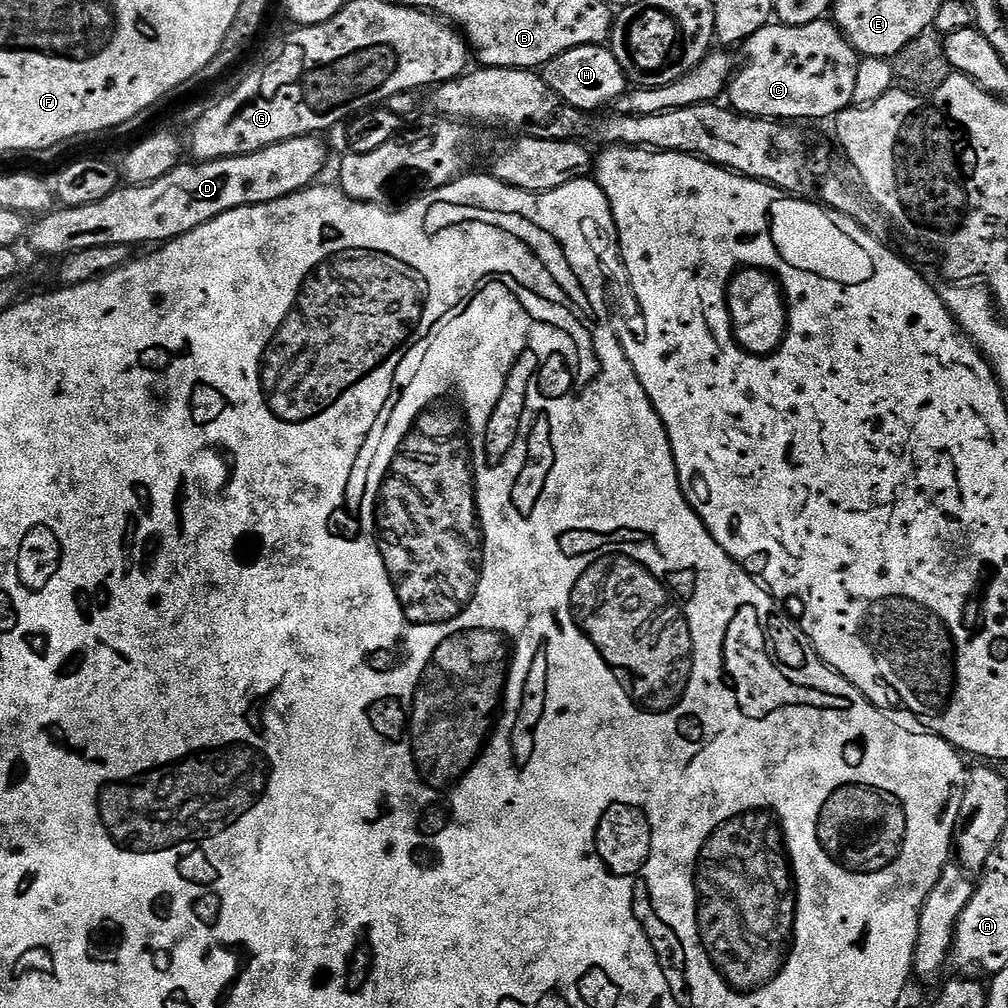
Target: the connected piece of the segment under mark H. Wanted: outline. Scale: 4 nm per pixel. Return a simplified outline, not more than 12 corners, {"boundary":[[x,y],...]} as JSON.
{"boundary":[[611,47],[566,50],[544,65],[554,94],[585,114],[630,88]]}

